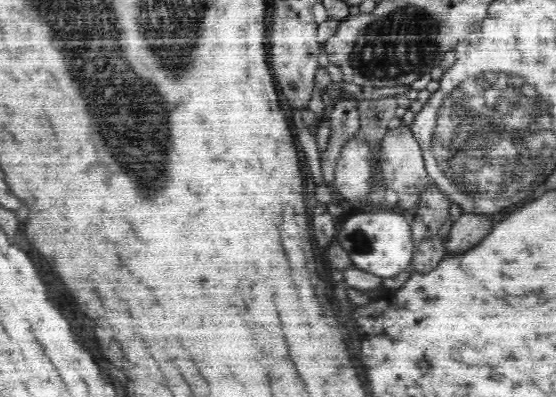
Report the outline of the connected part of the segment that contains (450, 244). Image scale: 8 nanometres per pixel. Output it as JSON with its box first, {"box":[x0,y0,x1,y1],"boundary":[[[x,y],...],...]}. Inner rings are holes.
{"box":[444,213,492,255],"boundary":[[[462,213],[453,222],[448,238],[444,241],[446,255],[457,254],[474,247],[474,243],[478,243],[478,239],[482,239],[486,231],[490,231],[492,223],[492,217],[488,214]]]}

